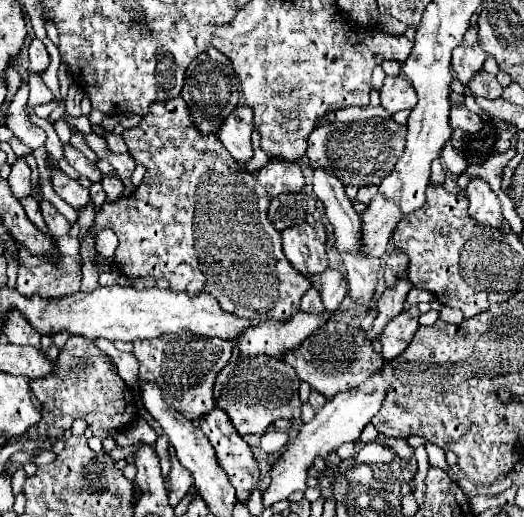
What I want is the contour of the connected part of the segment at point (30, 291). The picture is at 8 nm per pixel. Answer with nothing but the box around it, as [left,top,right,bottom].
[17,246,81,298]

